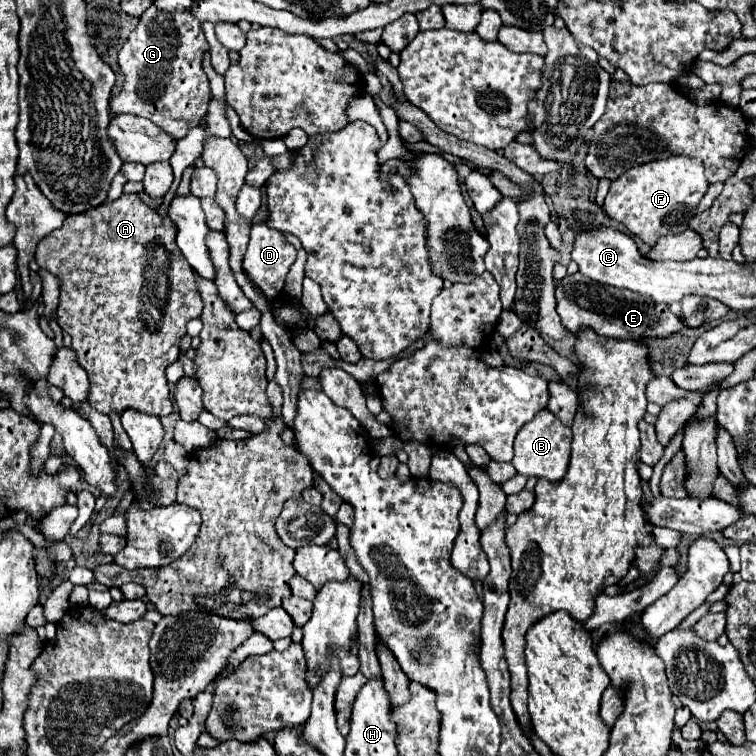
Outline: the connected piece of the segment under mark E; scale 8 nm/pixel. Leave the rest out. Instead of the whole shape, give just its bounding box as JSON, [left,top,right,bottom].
[556,273,682,341]

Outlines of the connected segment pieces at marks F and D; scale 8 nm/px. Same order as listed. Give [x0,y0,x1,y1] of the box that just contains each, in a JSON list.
[[604,155,708,247],[244,223,296,301]]

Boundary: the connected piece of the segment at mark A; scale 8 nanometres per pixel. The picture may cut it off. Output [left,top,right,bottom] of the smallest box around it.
[36,193,202,417]

